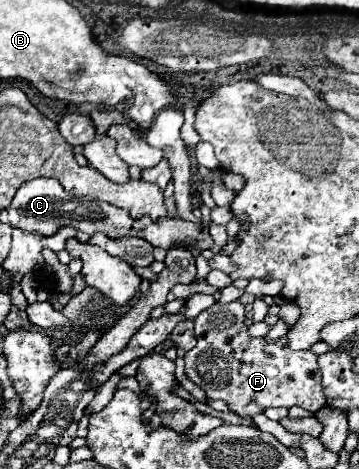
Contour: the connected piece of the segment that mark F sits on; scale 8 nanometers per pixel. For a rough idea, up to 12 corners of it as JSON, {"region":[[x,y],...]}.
{"region":[[241,301],[195,317],[185,375],[239,417],[325,405],[313,351],[251,337]]}

